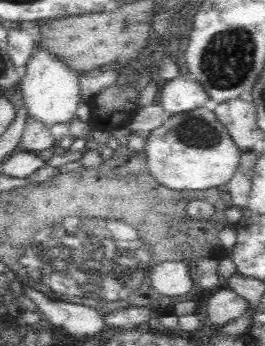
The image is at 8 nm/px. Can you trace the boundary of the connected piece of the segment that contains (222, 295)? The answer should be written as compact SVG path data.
M224 285L209 293L206 302L206 320L212 326L223 327L248 312L249 303L231 288Z

